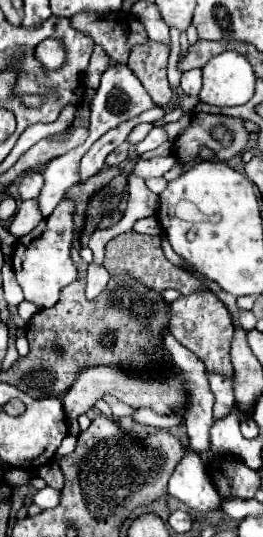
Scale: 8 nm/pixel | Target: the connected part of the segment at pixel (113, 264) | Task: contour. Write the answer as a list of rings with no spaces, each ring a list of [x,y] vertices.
[[[134,230],[128,233],[122,233],[118,237],[114,237],[112,241],[108,241],[106,245],[106,257],[104,257],[104,265],[110,273],[130,273],[134,279],[142,281],[144,285],[148,285],[150,289],[178,289],[182,295],[192,295],[198,291],[206,291],[208,285],[204,285],[198,277],[194,277],[192,273],[172,265],[162,247],[160,247],[160,237],[152,237],[152,235],[140,235]]]

